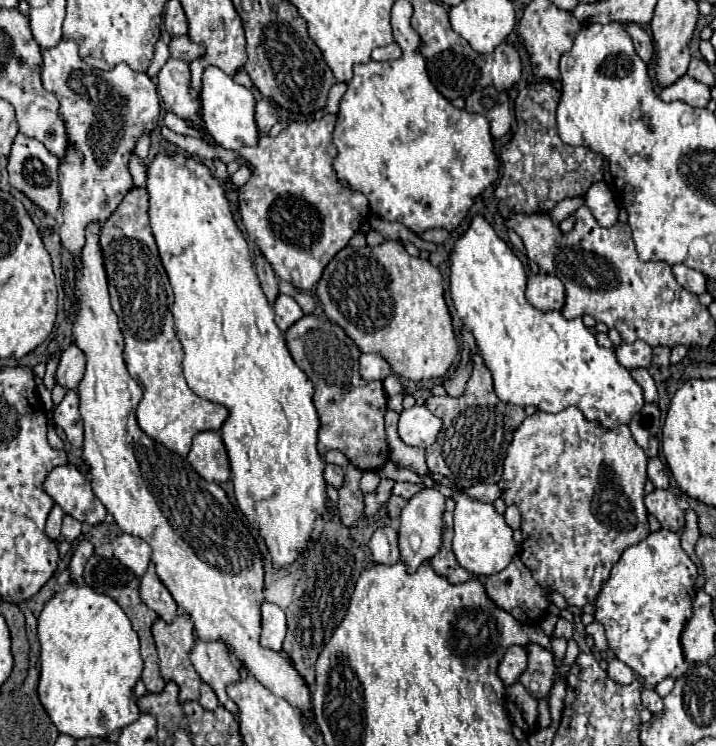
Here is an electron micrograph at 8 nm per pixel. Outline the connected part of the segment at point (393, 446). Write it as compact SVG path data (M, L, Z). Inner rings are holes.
M387 409L385 413L385 429L387 429L387 441L389 441L389 457L391 461L399 461L403 467L419 473L419 475L427 475L427 465L425 465L425 451L417 449L417 447L409 447L400 439L397 431L399 415L391 409Z

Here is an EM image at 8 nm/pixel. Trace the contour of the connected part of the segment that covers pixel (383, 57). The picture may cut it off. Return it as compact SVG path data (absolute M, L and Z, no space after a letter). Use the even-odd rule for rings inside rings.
M391 43L391 45L385 45L385 47L377 47L371 53L373 61L391 61L391 59L399 59L399 57L401 57L401 47L397 43Z

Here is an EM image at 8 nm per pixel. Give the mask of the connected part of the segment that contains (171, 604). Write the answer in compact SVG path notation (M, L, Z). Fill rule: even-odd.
M149 565L147 573L143 575L141 579L141 599L147 607L151 607L165 623L171 623L175 619L175 613L177 613L177 603L175 599L171 597L171 593L167 591L167 587L159 581L157 573L155 573L155 567Z

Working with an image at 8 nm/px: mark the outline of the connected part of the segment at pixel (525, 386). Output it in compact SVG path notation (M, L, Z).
M475 217L465 235L455 243L451 253L451 281L449 291L453 297L453 305L457 315L465 323L465 327L473 333L479 353L489 367L495 393L503 403L511 405L533 405L545 413L559 413L569 405L581 409L587 421L599 423L605 429L617 429L619 425L629 425L633 415L641 411L645 405L641 387L633 381L631 373L625 371L617 359L615 349L599 347L595 335L583 325L581 319L567 321L559 311L541 313L525 299L525 283L527 275L521 261L509 249L505 241L493 231L493 227L483 219Z

